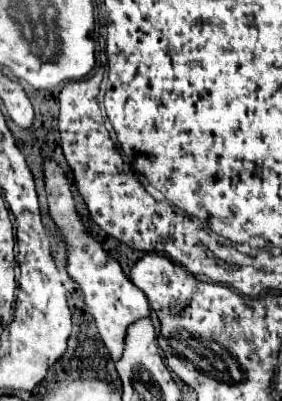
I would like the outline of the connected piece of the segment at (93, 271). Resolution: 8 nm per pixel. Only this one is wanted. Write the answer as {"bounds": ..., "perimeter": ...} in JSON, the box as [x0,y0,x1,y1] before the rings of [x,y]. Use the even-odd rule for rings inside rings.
{"bounds":[43,160,151,362],"perimeter":[[[45,160],[43,168],[45,168],[45,190],[47,190],[47,200],[49,200],[49,214],[53,222],[59,226],[67,242],[67,272],[81,286],[85,304],[95,318],[99,336],[105,342],[113,362],[117,362],[123,354],[127,328],[141,318],[149,318],[149,312],[151,312],[149,302],[145,294],[123,274],[119,262],[113,260],[107,252],[103,252],[103,248],[85,232],[85,226],[81,224],[81,218],[75,212],[73,194],[71,194],[71,188],[67,184],[63,170],[51,160]]]}

